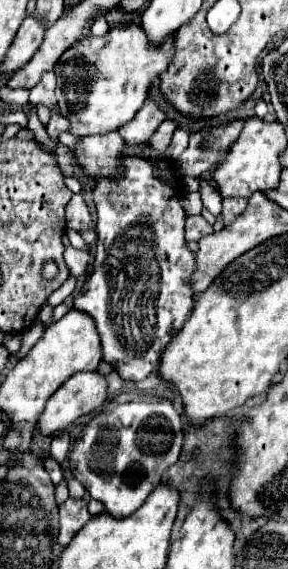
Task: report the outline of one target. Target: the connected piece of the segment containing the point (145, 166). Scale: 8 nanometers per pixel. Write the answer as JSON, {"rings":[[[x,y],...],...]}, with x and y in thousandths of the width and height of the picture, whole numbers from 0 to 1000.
{"rings":[[[469,272],[420,279],[420,308],[344,315],[344,322],[323,329],[323,357],[337,367],[330,406],[344,424],[323,480],[281,504],[253,540],[309,550],[330,561],[358,603],[358,631],[392,638],[413,659],[441,670],[490,670],[552,649],[573,610],[628,582],[677,533],[663,497],[677,480],[677,445],[656,438],[635,417],[649,374],[628,353],[628,325],[580,322],[566,308],[538,301],[517,279]]]}

